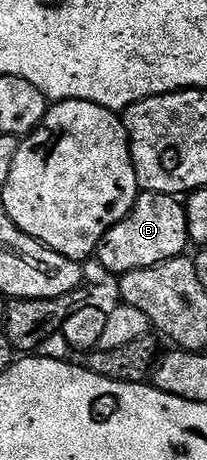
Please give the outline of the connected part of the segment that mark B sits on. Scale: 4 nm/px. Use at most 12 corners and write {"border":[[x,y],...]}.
{"border":[[141,191],[94,256],[119,278],[183,256],[183,203]]}

